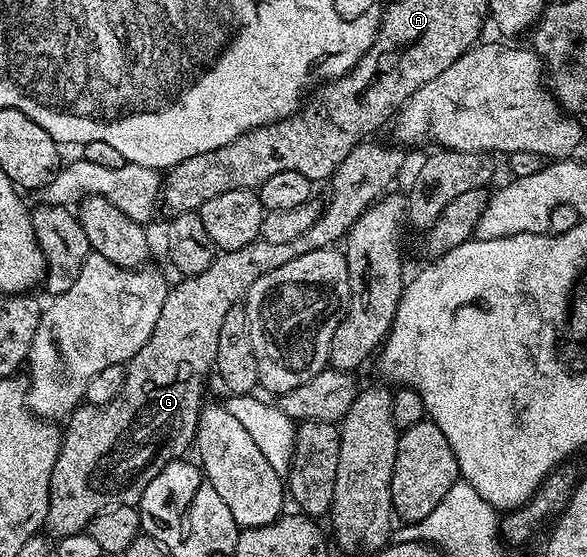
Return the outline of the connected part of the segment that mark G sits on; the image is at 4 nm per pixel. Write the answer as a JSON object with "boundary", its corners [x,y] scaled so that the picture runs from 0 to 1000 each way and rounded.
{"boundary":[[[641,250],[617,253],[606,260],[603,271],[596,271],[596,278],[589,278],[589,285],[583,285],[579,298],[566,311],[562,320],[562,334],[566,332],[566,363],[562,363],[560,368],[554,366],[550,373],[547,373],[535,408],[528,408],[528,415],[514,415],[514,422],[508,429],[501,429],[494,436],[460,436],[448,429],[438,429],[428,433],[419,443],[405,443],[390,454],[376,452],[361,467],[358,479],[351,479],[351,487],[344,487],[329,497],[313,497],[307,501],[302,512],[298,506],[298,510],[288,517],[286,528],[283,530],[283,544],[276,544],[276,566],[269,573],[269,580],[262,580],[262,594],[256,601],[256,609],[249,609],[242,630],[235,630],[235,637],[228,637],[225,646],[216,650],[215,688],[208,695],[201,716],[194,716],[186,727],[152,727],[148,724],[138,724],[123,736],[119,747],[114,750],[112,761],[116,761],[116,765],[112,761],[107,765],[99,824],[92,831],[92,846],[85,853],[85,903],[82,905],[78,950],[80,955],[85,953],[90,957],[90,966],[101,968],[112,961],[145,955],[150,941],[160,932],[160,925],[167,925],[174,917],[181,917],[196,907],[237,908],[239,890],[249,882],[256,860],[262,860],[262,853],[269,853],[269,846],[276,846],[276,838],[283,838],[293,828],[308,826],[308,822],[319,815],[313,811],[317,811],[320,804],[322,808],[329,804],[336,777],[334,768],[339,759],[341,732],[344,729],[341,711],[348,706],[348,675],[358,670],[358,664],[366,657],[368,639],[371,637],[371,594],[378,594],[378,578],[385,573],[385,558],[392,558],[392,551],[404,548],[411,535],[421,528],[422,517],[426,517],[448,490],[458,490],[463,483],[480,479],[480,472],[494,472],[494,465],[501,465],[516,454],[555,447],[584,434],[600,411],[600,402],[605,400],[639,361],[647,359],[649,354],[663,345],[661,330],[680,314],[681,302],[688,296],[688,282],[680,275],[683,269],[680,266],[675,268],[666,268],[661,260],[646,260]]]}

